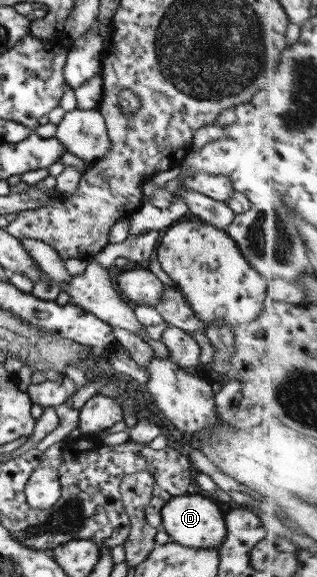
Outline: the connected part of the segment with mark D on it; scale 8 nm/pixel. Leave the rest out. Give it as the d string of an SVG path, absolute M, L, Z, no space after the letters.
M197 490L170 499L162 507L161 518L169 541L186 547L218 549L222 540L226 538L225 518L218 508L217 502Z

